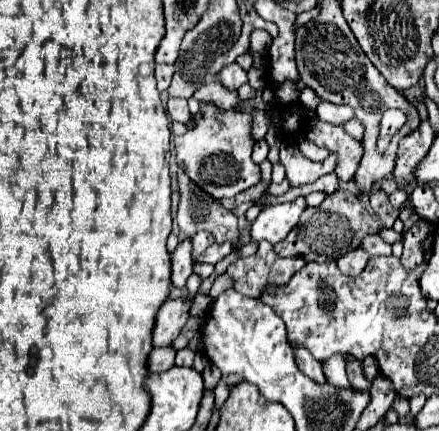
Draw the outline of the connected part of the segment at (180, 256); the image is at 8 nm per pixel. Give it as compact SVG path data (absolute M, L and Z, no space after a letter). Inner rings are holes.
M183 239L183 241L175 247L175 251L171 253L171 263L173 263L173 267L171 267L171 271L173 271L171 281L173 281L175 287L183 287L183 285L187 283L191 271L193 271L191 239Z

